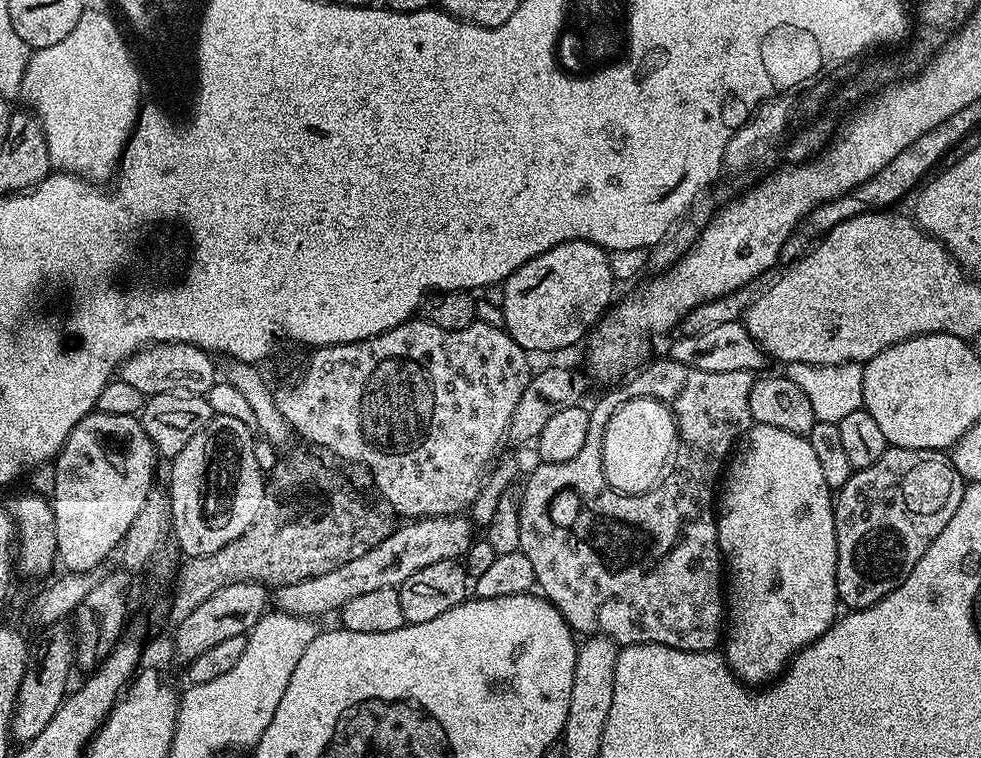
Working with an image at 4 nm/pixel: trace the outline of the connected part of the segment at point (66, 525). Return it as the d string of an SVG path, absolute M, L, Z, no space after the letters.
M91 411L86 418L70 430L62 450L56 455L54 474L54 494L50 498L54 510L54 530L56 531L56 555L59 563L65 564L69 573L96 572L99 564L108 555L115 553L126 538L126 530L134 518L138 518L142 506L150 502L152 492L152 470L158 453L153 448L146 430L142 430L136 416L106 414Z

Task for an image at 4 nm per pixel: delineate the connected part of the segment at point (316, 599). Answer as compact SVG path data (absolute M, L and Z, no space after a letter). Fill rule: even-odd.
M467 515L458 516L426 516L422 520L408 520L401 528L393 527L388 537L376 540L369 552L353 555L350 562L330 570L320 577L306 578L292 585L282 585L271 593L270 600L281 612L289 612L291 616L307 616L321 618L327 612L339 613L340 609L350 602L350 598L358 598L358 594L370 594L374 590L387 588L399 589L410 574L418 574L422 566L434 566L434 562L443 560L459 561L468 547L472 545L474 533L473 521Z

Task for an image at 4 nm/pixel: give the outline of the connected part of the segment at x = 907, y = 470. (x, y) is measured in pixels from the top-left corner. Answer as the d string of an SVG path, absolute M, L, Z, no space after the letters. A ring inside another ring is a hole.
M890 446L882 454L882 458L878 458L878 462L874 462L874 466L853 471L852 477L846 482L846 486L838 489L834 496L834 530L838 542L838 558L836 559L837 601L843 607L845 604L845 609L848 610L869 608L882 598L886 598L886 594L894 591L908 577L910 570L914 570L914 566L918 566L918 558L922 558L922 554L926 554L926 550L930 550L930 542L934 542L934 538L938 538L938 534L942 534L946 522L950 522L950 518L954 518L954 510L958 510L958 502L962 502L965 487L965 480L958 474L958 470L954 470L951 459L943 451L935 452L934 450L914 450L913 448Z

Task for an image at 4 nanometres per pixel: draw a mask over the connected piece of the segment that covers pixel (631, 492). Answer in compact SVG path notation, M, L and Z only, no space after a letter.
M634 396L621 402L610 422L606 422L602 442L604 477L608 485L626 496L641 496L657 487L678 448L676 427L678 421L671 407L661 400Z

